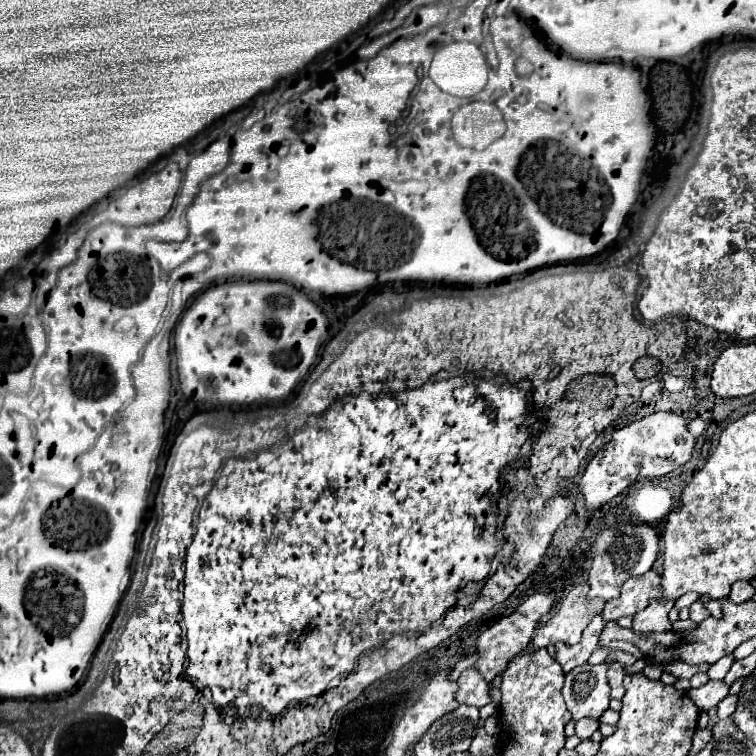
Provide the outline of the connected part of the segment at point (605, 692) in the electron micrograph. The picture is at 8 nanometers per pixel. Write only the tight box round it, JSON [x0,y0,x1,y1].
[562,663,610,721]

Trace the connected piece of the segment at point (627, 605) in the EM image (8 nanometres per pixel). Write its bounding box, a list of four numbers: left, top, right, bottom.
[602,571,662,621]

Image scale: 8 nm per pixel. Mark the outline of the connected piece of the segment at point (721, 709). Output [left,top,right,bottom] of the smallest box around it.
[718,695,738,719]

